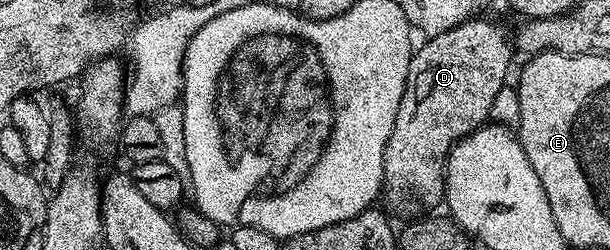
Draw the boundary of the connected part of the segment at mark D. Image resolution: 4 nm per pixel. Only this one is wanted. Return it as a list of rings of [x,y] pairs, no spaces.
[[[482,18],[465,19],[444,33],[429,36],[425,40],[426,44],[411,54],[404,97],[400,97],[400,109],[396,109],[396,123],[384,149],[382,166],[384,195],[394,203],[410,203],[415,199],[426,207],[434,207],[443,202],[446,194],[447,155],[455,143],[490,119],[492,100],[502,87],[507,86],[506,74],[510,71],[510,58],[516,55],[511,32],[509,35],[500,24]]]

